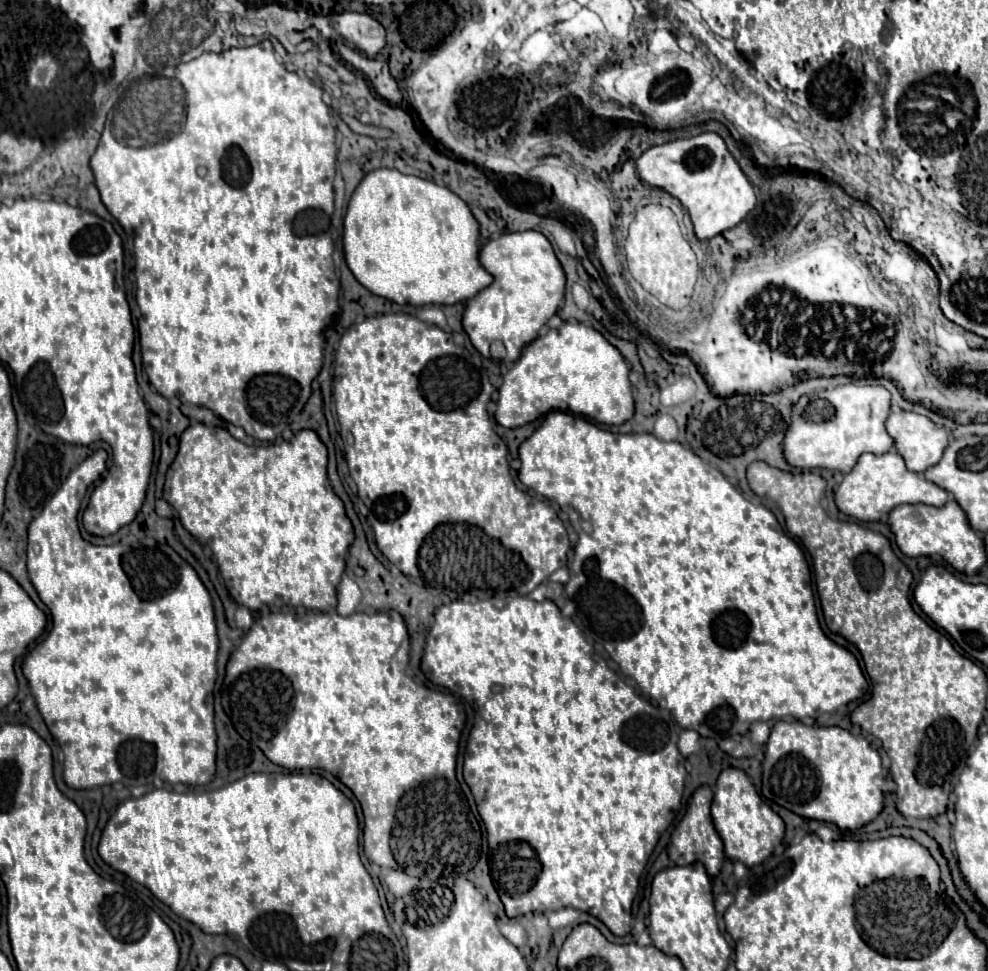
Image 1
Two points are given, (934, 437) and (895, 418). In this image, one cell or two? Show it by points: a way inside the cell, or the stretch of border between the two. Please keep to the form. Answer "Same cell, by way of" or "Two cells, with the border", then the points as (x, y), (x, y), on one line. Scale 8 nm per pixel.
Same cell, by way of (908, 438)

